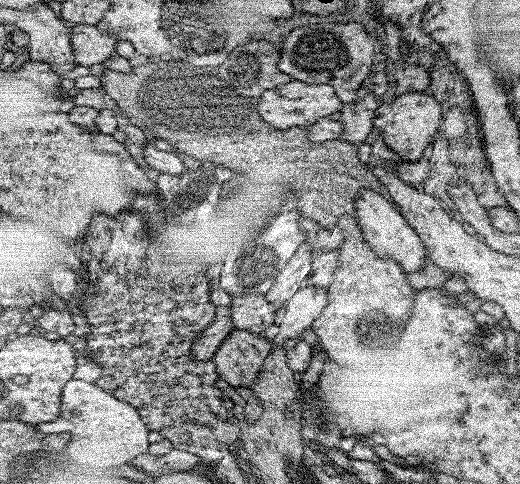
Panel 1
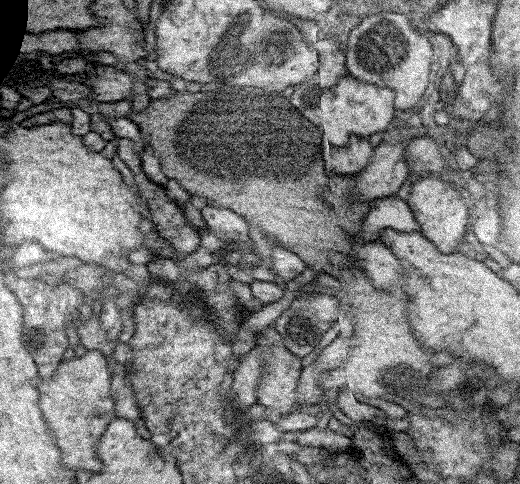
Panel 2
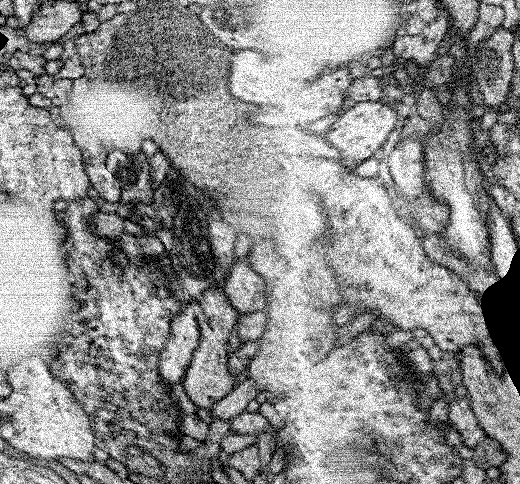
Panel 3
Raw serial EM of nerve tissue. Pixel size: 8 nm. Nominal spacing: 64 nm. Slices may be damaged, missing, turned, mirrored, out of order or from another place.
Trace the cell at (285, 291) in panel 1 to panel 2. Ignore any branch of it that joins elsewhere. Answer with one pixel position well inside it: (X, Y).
(339, 356)

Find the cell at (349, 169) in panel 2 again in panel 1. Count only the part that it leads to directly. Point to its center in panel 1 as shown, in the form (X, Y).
(327, 130)

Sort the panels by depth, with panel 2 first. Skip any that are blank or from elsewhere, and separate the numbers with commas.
2, 3, 1

